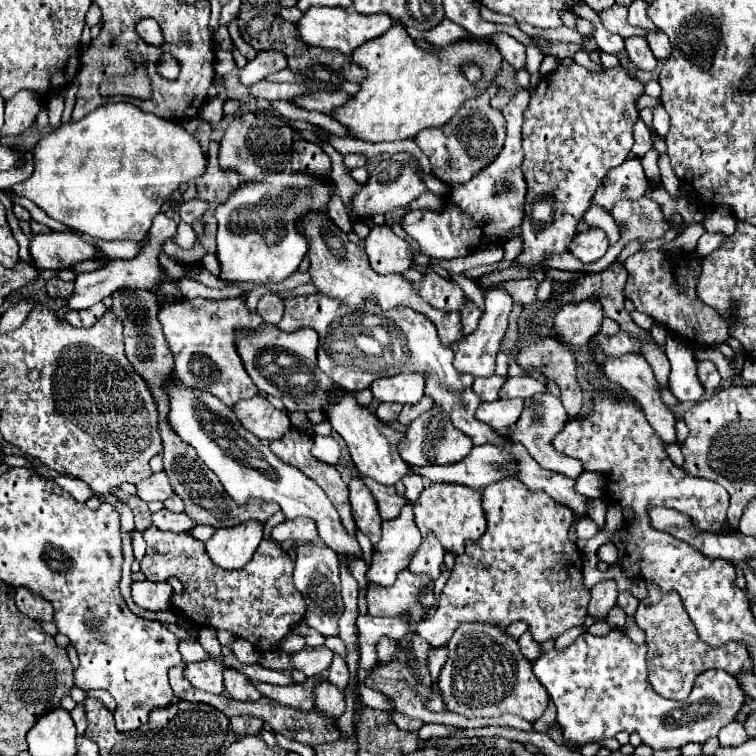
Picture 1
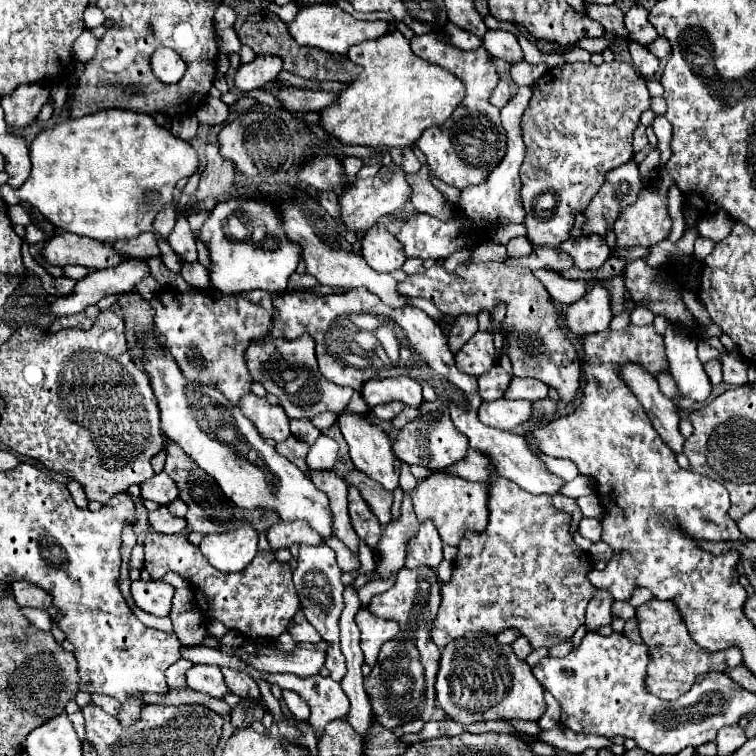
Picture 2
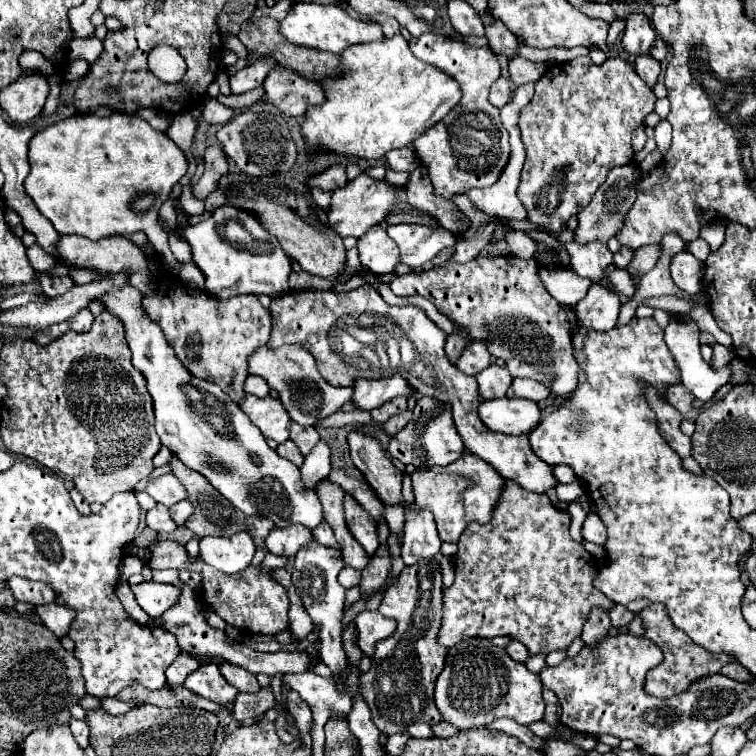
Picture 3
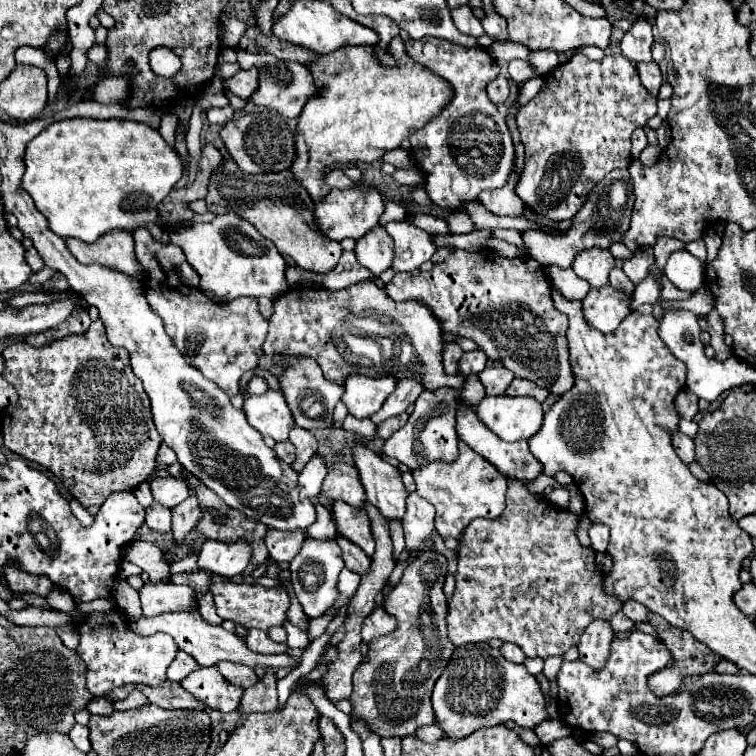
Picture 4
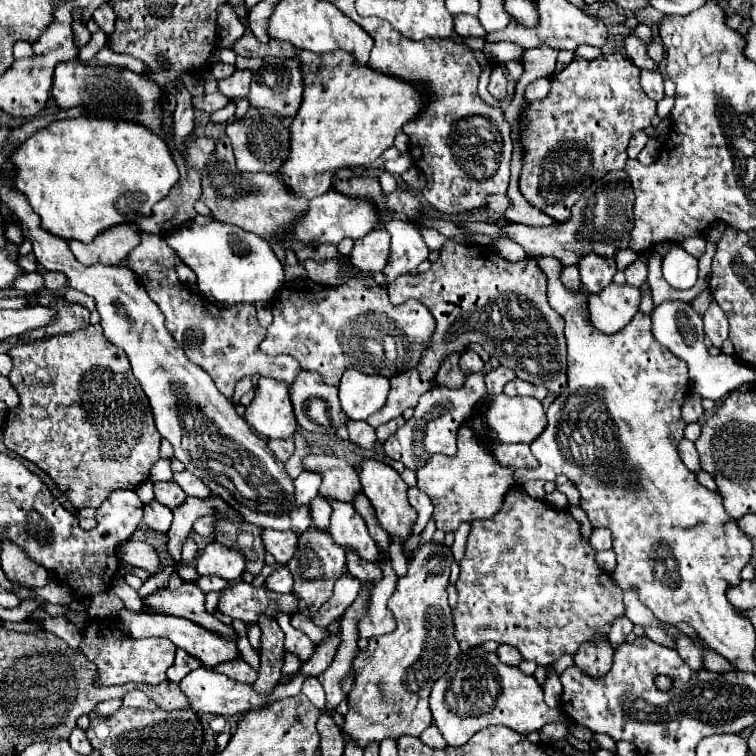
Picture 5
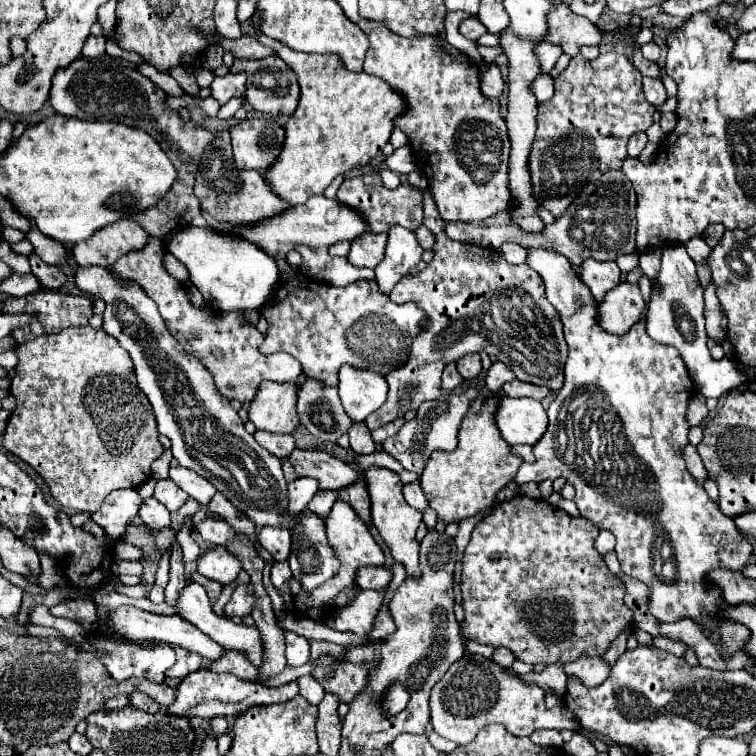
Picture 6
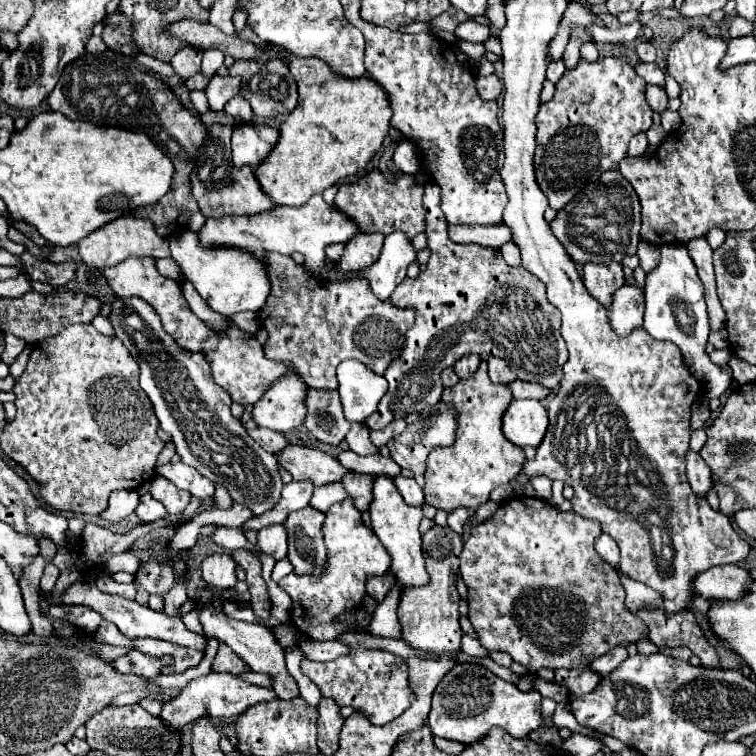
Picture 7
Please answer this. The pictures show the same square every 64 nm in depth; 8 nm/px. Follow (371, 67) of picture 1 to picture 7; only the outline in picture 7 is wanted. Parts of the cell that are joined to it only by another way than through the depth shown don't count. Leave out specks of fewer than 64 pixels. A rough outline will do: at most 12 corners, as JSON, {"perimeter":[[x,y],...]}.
{"perimeter":[[288,58],[298,106],[256,166],[274,206],[304,206],[382,148],[380,84]]}

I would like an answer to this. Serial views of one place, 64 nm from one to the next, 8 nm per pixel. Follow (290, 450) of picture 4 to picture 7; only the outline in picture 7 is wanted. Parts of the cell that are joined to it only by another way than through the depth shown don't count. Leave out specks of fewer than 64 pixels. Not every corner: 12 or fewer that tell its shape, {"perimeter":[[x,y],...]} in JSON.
{"perimeter":[[252,428],[248,434],[268,452],[276,454],[288,440],[268,428]]}

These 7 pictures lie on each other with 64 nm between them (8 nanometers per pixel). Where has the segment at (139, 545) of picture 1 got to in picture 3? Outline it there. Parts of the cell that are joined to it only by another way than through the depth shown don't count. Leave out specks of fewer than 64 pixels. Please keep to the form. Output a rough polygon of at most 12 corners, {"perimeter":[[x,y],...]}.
{"perimeter":[[126,556],[122,562],[122,580],[142,572],[142,562]]}

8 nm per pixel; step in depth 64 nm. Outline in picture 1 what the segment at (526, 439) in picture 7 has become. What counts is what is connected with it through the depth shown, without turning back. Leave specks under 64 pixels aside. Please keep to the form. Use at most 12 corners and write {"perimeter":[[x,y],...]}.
{"perimeter":[[524,400],[482,402],[476,418],[504,432],[516,424]]}

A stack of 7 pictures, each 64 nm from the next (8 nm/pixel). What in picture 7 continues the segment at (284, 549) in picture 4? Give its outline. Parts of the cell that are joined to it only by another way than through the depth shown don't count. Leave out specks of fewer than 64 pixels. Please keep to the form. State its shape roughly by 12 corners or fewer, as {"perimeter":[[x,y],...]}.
{"perimeter":[[286,528],[260,530],[256,544],[274,560],[286,558]]}

